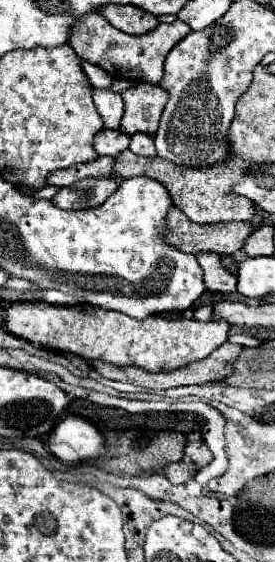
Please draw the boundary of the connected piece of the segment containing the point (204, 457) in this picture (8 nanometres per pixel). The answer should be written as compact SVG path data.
M200 440L200 442L192 442L192 444L186 444L184 452L186 452L186 456L188 456L198 468L202 468L202 466L206 466L206 464L212 462L212 452L208 450L208 446L206 446L202 440Z

